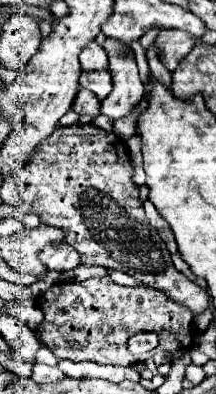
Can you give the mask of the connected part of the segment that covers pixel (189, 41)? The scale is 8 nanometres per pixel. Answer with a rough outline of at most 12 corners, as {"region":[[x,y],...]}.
{"region":[[161,29],[155,47],[161,63],[175,71],[193,49],[193,37],[185,31]]}

